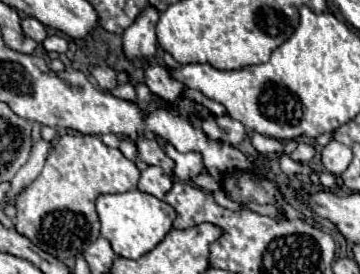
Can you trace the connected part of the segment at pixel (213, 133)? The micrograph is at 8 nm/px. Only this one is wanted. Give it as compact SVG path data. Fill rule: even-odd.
M212 115L202 121L202 131L204 131L212 141L222 141L222 137L224 137L222 129L216 125L216 119L214 119Z

